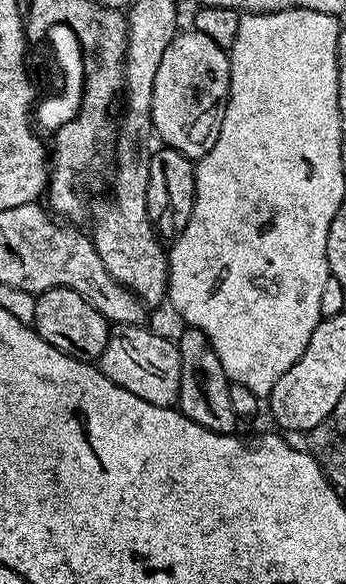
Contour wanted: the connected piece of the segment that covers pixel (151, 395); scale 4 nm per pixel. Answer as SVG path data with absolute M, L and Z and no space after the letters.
M114 325L109 331L107 346L99 359L99 368L119 388L127 388L139 400L156 406L177 406L179 396L179 352L172 337L152 334L144 325Z

